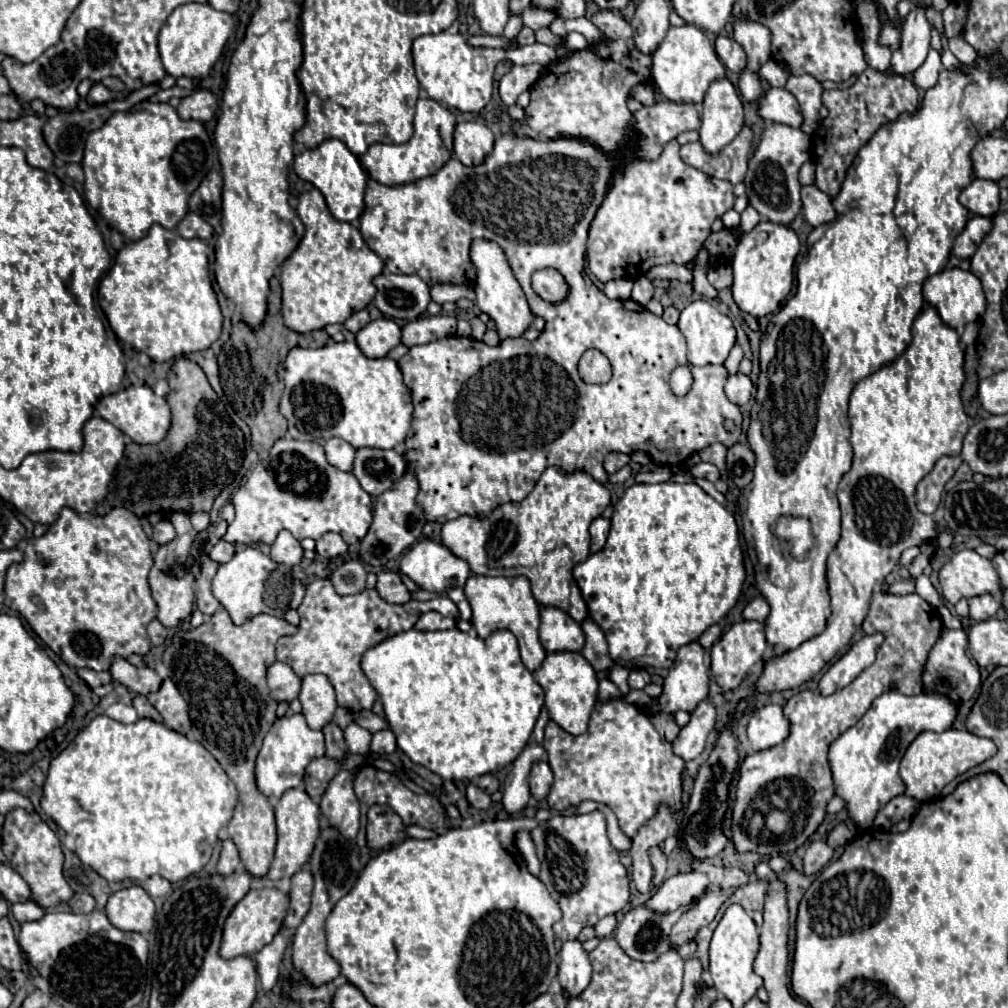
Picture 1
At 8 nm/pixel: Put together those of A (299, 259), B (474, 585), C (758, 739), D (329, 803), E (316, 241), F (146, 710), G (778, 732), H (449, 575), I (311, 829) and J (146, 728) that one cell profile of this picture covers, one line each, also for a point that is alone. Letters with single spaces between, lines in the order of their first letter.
A E
B
C G
D
F
H
I
J

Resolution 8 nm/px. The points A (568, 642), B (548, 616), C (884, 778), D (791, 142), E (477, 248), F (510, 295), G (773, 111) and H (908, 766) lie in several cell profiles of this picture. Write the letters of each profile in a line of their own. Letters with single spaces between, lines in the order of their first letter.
A B
C
D
E F
G
H

